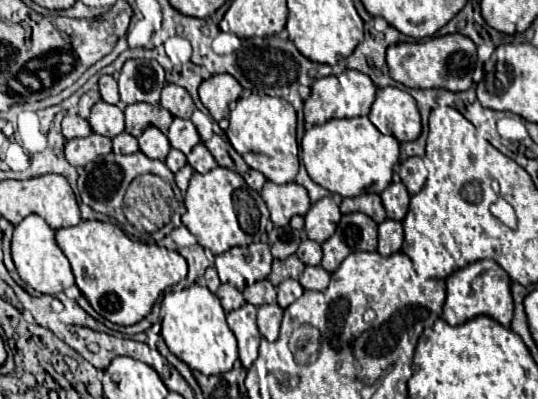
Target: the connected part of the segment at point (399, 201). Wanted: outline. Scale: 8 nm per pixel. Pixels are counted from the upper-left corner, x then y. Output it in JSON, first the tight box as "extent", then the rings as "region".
{"extent":[381,183,409,221],"region":[[[391,183],[381,193],[381,201],[383,201],[383,207],[387,211],[387,217],[401,221],[407,213],[407,207],[409,207],[409,193],[407,193],[403,183]]]}

